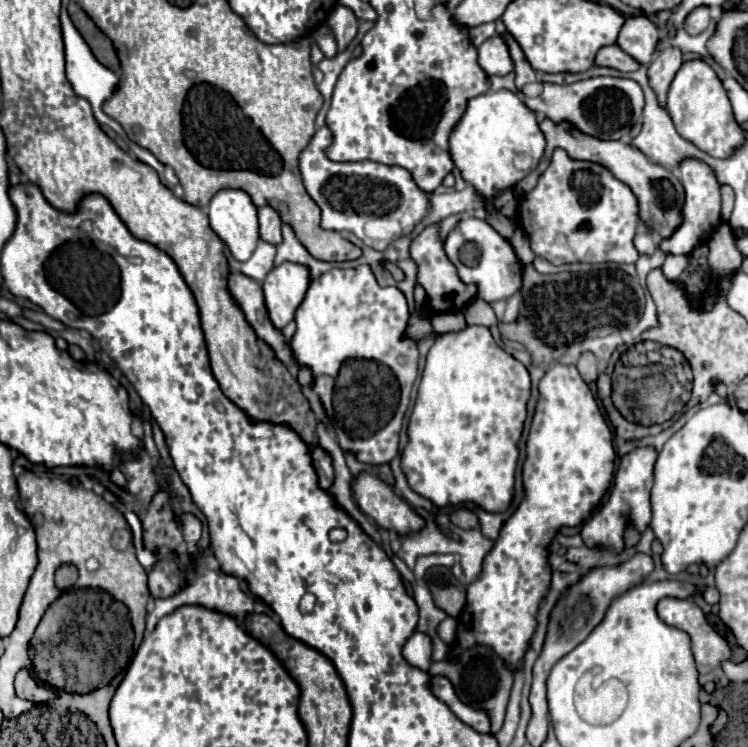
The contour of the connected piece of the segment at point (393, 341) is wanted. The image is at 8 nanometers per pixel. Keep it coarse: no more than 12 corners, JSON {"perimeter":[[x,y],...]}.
{"perimeter":[[315,278],[289,342],[341,448],[399,454],[417,376],[403,292]]}

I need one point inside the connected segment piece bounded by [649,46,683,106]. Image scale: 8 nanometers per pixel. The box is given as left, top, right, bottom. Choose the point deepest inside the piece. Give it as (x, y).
(661, 71)

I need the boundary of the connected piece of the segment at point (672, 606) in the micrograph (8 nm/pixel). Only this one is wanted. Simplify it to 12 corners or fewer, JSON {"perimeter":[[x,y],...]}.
{"perimeter":[[663,598],[657,614],[685,630],[699,674],[731,658],[693,598]]}

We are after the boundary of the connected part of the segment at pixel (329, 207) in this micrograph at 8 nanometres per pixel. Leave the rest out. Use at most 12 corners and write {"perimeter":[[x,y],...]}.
{"perimeter":[[321,126],[299,154],[325,230],[385,250],[429,214],[405,168],[333,162]]}

